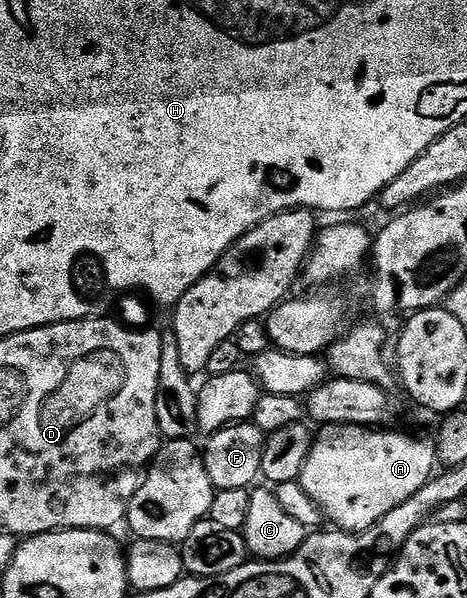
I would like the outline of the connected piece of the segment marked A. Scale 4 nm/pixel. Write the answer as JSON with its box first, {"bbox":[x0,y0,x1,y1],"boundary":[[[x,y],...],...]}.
{"bbox":[300,424,438,532],"boundary":[[[334,424],[332,426],[325,426],[320,429],[314,435],[313,438],[313,445],[311,446],[311,454],[307,454],[307,462],[303,466],[303,470],[301,471],[301,478],[300,478],[300,484],[303,486],[303,490],[306,492],[307,495],[313,499],[313,503],[317,505],[318,508],[321,509],[321,515],[324,517],[326,521],[329,520],[331,523],[330,525],[336,526],[340,531],[342,532],[362,532],[363,530],[367,530],[371,526],[375,526],[375,522],[379,522],[379,518],[383,518],[387,514],[391,514],[391,510],[395,510],[395,506],[399,506],[403,502],[407,502],[407,498],[411,498],[411,494],[415,494],[425,483],[428,482],[428,480],[433,479],[435,475],[435,469],[438,467],[438,462],[437,462],[437,449],[435,447],[434,441],[432,439],[429,440],[420,440],[419,437],[417,436],[408,436],[407,433],[405,432],[385,432],[389,430],[382,430],[380,427],[376,428],[360,428],[359,426],[355,426],[354,424]]]}

